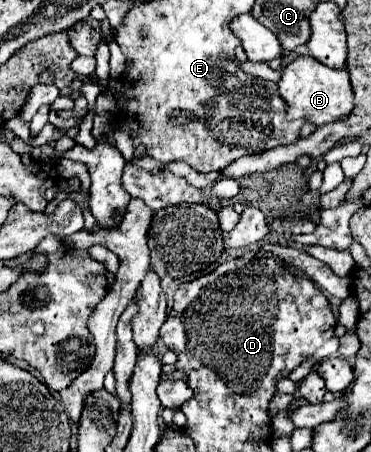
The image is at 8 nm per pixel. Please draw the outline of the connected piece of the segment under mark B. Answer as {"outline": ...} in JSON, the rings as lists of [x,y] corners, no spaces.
{"outline":[[[297,57],[289,63],[281,75],[279,95],[287,103],[287,121],[307,119],[315,127],[347,117],[353,109],[353,89],[347,69],[331,69],[315,61],[313,57]]]}

